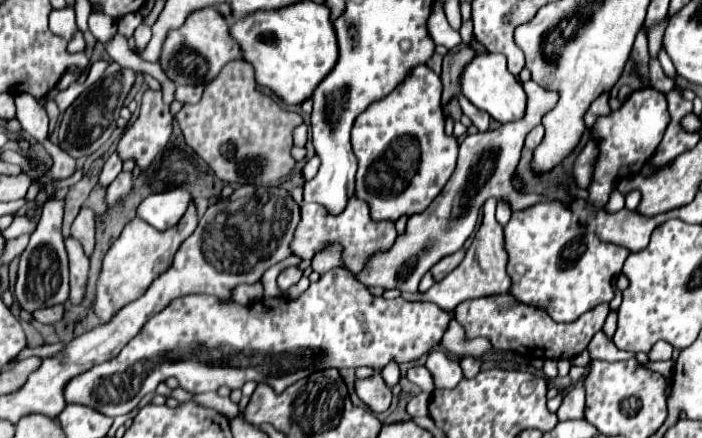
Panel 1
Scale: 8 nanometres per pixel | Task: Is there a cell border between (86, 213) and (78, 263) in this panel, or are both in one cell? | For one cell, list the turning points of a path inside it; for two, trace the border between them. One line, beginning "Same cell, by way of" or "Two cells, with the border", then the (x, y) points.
Two cells, with the border (70, 235), (73, 238), (76, 238), (81, 243), (81, 246), (83, 247), (85, 254), (89, 257)

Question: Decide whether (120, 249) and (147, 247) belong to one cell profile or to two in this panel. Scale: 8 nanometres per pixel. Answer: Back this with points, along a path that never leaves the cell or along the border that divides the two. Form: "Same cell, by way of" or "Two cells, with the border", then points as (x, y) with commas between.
Same cell, by way of (134, 249)

